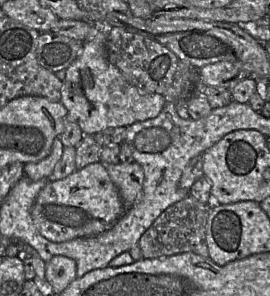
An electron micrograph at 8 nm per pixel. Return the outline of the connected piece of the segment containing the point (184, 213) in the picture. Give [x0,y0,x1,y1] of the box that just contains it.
[138,195,209,259]

